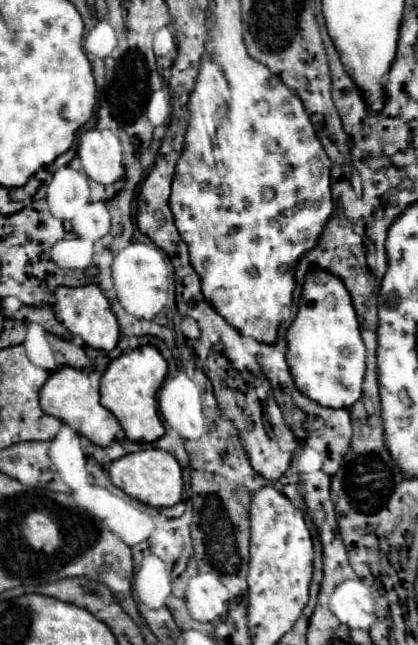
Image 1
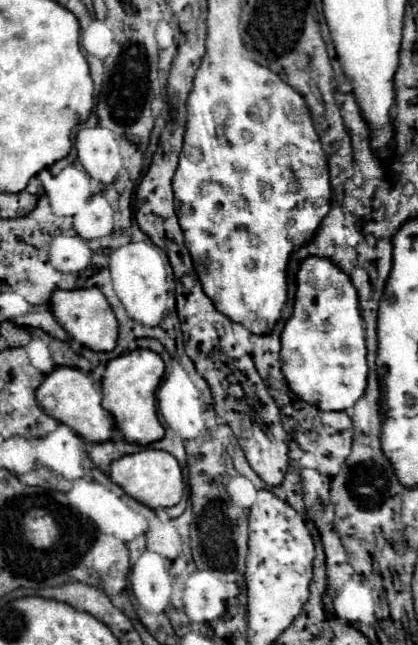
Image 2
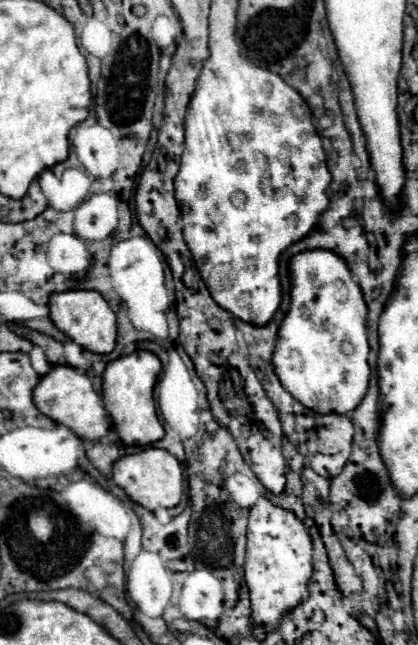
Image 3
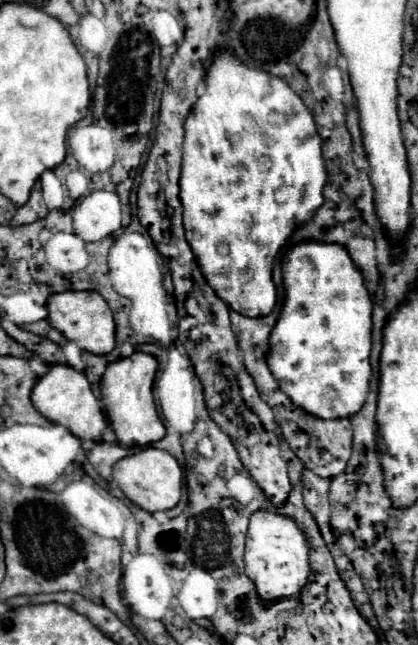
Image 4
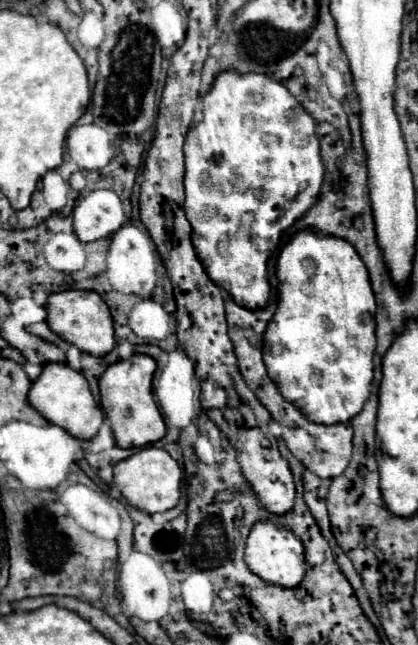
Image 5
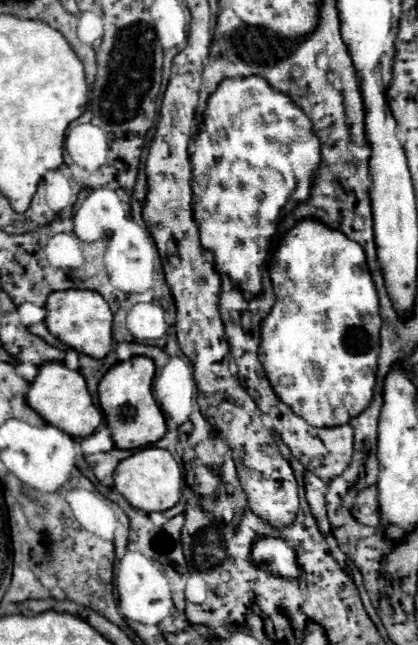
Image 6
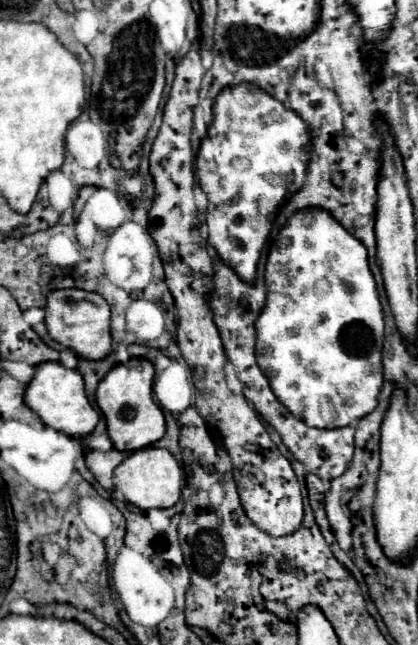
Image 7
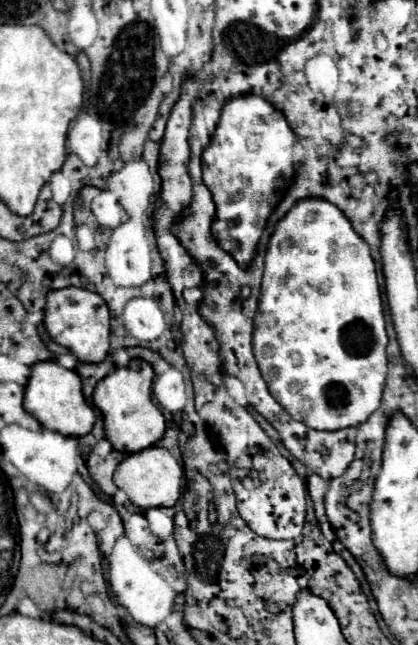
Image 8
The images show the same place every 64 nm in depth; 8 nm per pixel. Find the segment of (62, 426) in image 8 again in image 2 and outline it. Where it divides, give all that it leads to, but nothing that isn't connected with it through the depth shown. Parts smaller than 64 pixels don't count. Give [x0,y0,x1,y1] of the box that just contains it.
[36,366,114,442]

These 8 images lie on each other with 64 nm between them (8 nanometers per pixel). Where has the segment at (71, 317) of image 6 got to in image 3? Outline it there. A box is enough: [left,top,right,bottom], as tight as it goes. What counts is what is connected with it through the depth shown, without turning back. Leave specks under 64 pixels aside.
[48,290,116,354]

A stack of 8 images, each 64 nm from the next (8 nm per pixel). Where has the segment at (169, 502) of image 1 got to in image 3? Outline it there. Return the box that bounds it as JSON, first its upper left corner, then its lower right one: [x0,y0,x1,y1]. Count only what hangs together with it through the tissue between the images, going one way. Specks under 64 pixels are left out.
[112,448,182,510]

